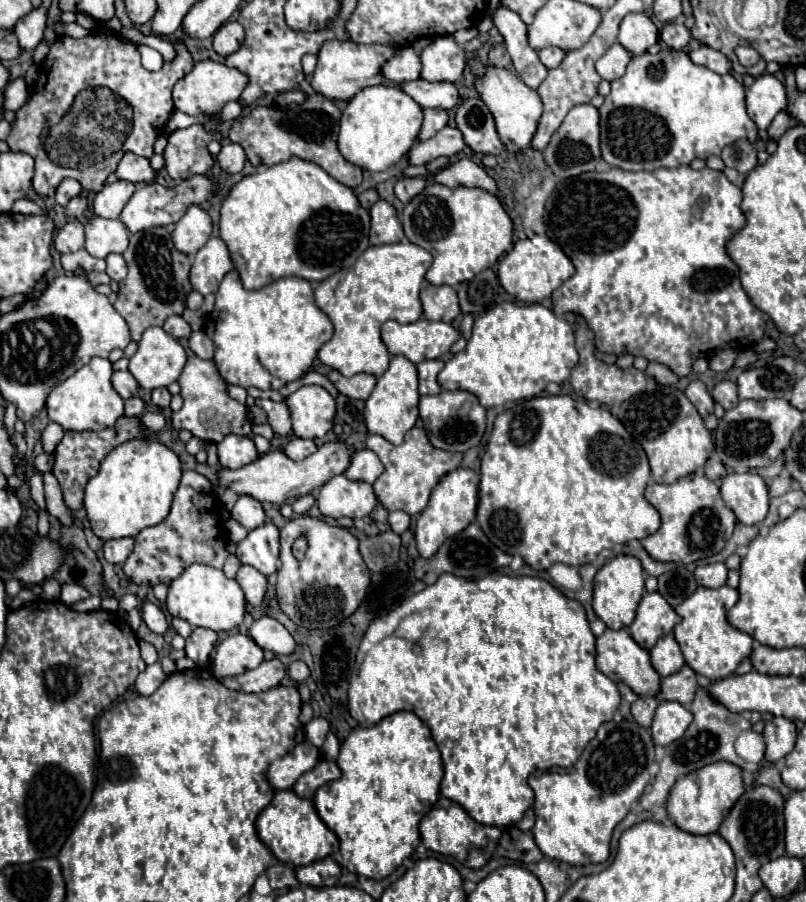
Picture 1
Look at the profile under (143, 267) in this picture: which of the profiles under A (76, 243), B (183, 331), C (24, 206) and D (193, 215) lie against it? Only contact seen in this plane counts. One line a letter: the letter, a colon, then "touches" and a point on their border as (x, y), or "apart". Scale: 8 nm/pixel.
A: apart
B: touches (170, 315)
C: apart
D: touches (176, 247)

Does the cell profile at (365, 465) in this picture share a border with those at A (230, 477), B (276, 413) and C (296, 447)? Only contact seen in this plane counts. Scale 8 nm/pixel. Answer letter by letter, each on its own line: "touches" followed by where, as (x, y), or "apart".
A: touches (350, 462)
B: apart
C: apart

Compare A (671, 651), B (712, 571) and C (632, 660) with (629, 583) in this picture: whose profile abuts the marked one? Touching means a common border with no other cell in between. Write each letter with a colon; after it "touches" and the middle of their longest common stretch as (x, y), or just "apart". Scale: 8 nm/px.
A: apart
B: apart
C: touches (616, 629)

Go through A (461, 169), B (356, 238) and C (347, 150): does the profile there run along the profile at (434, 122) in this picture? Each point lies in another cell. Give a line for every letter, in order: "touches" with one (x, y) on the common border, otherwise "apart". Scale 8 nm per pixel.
A: apart
B: apart
C: touches (421, 124)

